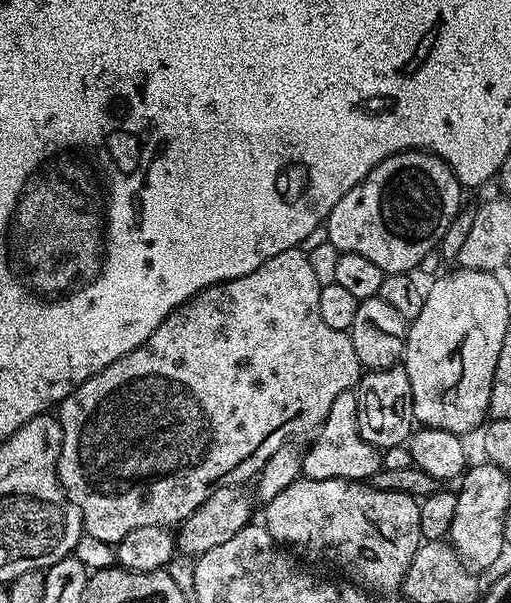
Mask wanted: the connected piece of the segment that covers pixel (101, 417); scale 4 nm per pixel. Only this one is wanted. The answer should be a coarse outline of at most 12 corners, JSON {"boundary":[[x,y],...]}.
{"boundary":[[306,249],[57,407],[89,537],[178,527],[361,377]]}

